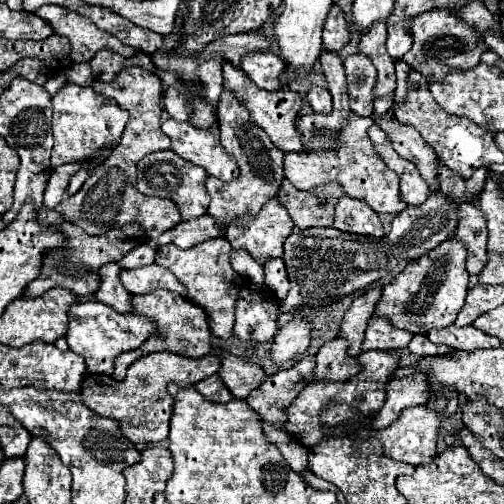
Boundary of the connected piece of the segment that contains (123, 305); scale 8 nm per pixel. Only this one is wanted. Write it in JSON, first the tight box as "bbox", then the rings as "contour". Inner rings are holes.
{"bbox":[94,262,132,312],"contour":[[[116,262],[102,266],[100,286],[98,286],[98,292],[94,292],[94,300],[110,306],[116,312],[130,312],[130,308],[132,308],[130,292],[124,290],[124,286],[120,282],[120,272],[122,272],[122,268],[118,268]]]}

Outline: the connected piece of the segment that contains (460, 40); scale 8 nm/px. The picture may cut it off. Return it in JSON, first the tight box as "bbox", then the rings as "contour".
{"bbox":[402,10,486,80],"contour":[[[430,10],[410,18],[410,36],[414,44],[402,60],[418,70],[426,80],[442,80],[450,70],[470,70],[478,66],[482,52],[486,52],[486,44],[478,32],[446,10]]]}

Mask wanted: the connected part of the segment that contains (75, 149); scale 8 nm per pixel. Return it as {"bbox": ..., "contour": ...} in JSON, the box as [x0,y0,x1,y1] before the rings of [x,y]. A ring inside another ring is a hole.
{"bbox":[50,84,130,168],"contour":[[[78,84],[62,86],[52,98],[52,106],[54,106],[54,118],[52,118],[54,148],[50,158],[52,168],[70,162],[92,160],[102,148],[112,146],[116,140],[120,140],[122,130],[130,118],[128,110],[122,110],[116,100],[96,94],[90,86],[78,86]]]}

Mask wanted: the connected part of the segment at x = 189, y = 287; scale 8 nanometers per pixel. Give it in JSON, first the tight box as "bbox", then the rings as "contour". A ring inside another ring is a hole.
{"bbox":[156,238,244,340],"contour":[[[208,238],[206,242],[200,242],[198,246],[186,250],[174,244],[166,244],[160,246],[156,254],[156,264],[172,270],[172,274],[184,284],[186,298],[204,308],[204,312],[208,314],[210,330],[220,340],[228,340],[232,336],[236,298],[244,288],[242,276],[236,274],[234,268],[230,266],[230,250],[232,248],[230,242],[226,242],[226,238]]]}

